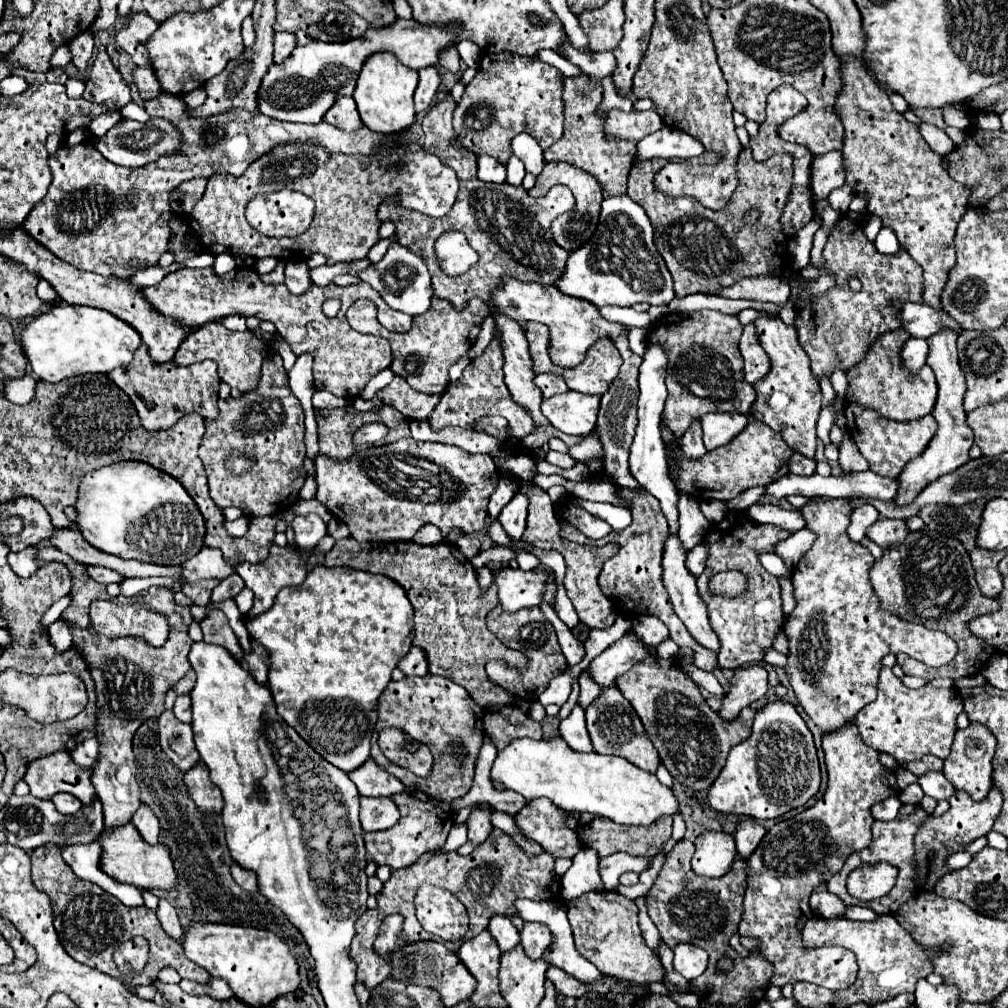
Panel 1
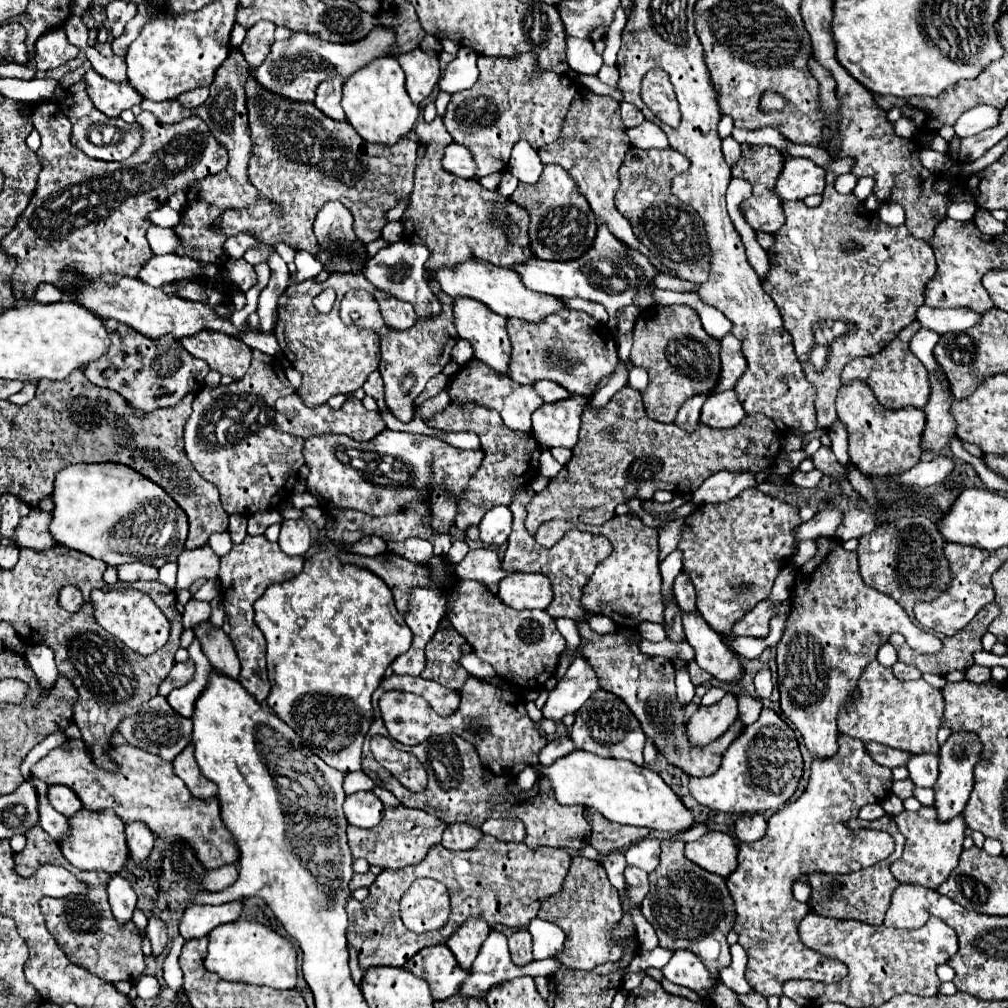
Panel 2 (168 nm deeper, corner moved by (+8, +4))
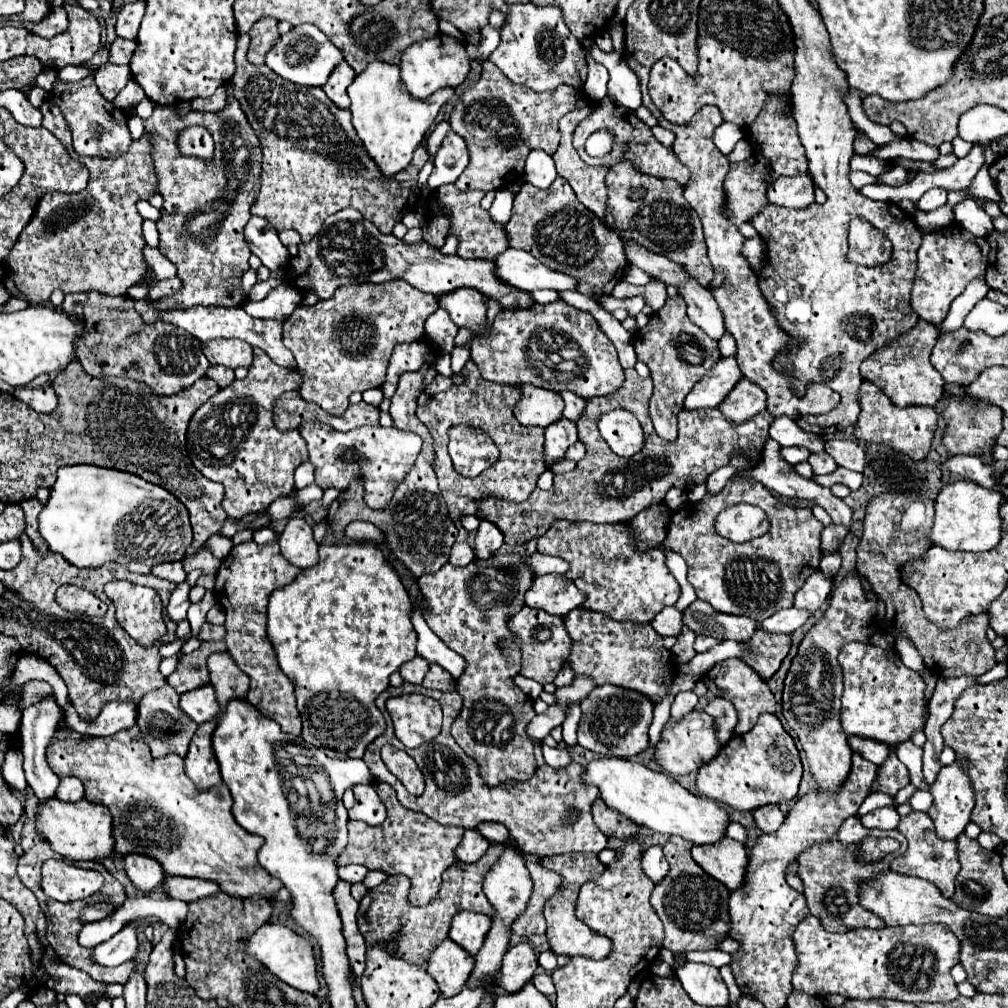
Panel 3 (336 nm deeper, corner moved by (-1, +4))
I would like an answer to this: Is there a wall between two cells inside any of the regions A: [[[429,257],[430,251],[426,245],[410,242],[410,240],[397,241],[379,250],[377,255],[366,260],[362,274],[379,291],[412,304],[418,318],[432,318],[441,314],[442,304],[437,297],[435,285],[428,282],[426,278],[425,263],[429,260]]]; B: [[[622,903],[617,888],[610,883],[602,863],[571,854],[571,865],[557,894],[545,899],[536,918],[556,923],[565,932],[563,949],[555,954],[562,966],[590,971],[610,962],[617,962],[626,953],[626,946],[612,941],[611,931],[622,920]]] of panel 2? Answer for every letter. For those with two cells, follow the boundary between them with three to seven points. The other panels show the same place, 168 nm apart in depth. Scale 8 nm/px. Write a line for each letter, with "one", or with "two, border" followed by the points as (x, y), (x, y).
A: one
B: one

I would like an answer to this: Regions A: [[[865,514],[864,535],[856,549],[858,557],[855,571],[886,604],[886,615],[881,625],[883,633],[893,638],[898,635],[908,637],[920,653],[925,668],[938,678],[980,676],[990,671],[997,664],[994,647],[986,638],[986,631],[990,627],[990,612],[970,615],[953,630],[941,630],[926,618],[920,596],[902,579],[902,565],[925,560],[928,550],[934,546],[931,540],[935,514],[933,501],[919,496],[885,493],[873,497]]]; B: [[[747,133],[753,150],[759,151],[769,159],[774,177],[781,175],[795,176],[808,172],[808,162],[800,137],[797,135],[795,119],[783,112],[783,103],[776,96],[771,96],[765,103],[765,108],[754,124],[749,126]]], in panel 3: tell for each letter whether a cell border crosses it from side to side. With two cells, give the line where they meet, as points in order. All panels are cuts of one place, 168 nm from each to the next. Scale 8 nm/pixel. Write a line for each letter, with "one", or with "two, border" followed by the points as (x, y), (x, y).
A: one
B: one

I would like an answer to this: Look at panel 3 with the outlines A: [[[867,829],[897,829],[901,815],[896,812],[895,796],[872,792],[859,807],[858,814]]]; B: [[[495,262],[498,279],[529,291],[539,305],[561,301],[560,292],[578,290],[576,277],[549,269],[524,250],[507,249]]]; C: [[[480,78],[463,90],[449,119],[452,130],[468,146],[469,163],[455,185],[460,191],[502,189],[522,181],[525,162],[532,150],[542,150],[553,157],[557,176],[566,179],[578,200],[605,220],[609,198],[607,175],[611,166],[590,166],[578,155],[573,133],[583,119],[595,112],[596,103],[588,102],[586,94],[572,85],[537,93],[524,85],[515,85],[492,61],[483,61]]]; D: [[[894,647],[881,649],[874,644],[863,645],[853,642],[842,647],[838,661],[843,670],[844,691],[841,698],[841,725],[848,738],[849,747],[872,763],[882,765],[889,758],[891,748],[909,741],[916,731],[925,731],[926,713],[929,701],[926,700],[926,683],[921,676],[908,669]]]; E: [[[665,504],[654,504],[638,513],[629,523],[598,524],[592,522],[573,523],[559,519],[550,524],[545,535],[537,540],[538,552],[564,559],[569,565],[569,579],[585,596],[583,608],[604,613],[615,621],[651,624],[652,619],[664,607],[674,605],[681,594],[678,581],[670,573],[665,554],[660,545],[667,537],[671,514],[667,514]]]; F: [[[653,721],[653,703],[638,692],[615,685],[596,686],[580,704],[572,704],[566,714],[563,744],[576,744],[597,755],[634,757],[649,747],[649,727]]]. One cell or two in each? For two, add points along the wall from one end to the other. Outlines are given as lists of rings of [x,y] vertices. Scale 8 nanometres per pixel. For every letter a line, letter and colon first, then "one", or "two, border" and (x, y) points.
A: two, border (895, 805), (880, 806), (859, 817)
B: two, border (530, 292), (537, 289), (553, 289), (559, 292)
C: two, border (588, 102), (577, 105), (558, 121), (560, 139), (551, 155)
D: two, border (849, 737), (856, 735), (873, 738), (885, 742), (891, 747)
E: two, border (629, 523), (634, 543), (639, 549), (655, 545), (659, 546)
F: two, border (579, 704), (581, 716), (576, 729), (577, 743)

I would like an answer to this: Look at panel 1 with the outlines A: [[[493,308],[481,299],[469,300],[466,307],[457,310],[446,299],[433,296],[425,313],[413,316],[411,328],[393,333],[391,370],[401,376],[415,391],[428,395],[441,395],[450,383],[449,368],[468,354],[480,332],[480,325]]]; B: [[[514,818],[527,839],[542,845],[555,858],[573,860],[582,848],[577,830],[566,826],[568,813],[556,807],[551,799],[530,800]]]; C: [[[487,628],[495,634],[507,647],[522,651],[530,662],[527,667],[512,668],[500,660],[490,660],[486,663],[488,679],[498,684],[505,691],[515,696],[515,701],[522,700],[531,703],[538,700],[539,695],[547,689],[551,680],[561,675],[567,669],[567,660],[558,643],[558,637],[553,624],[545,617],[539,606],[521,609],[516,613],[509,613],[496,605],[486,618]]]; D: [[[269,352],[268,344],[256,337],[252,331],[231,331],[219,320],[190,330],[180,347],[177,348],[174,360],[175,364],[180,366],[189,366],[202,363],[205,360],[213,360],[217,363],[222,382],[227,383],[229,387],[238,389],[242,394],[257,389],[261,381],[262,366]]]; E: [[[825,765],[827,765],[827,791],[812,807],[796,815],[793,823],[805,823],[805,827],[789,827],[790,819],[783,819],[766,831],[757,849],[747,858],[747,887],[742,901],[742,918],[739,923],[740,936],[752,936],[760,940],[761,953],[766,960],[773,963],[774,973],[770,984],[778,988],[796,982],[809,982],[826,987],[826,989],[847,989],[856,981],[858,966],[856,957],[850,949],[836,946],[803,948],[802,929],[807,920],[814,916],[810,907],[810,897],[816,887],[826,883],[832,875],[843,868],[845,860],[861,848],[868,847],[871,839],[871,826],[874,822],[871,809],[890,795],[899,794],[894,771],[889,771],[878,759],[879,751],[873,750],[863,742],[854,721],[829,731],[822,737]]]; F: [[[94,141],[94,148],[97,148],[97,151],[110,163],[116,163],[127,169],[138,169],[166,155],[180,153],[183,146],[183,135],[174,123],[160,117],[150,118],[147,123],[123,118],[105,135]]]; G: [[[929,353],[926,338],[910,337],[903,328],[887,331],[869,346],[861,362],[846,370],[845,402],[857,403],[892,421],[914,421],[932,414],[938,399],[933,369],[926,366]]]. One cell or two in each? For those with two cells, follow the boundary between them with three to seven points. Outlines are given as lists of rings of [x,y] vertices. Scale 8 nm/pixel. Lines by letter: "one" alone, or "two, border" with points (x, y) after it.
A: one
B: one
C: one
D: one
E: one
F: one
G: two, border (910, 338), (897, 351), (900, 367), (911, 376), (925, 366)

